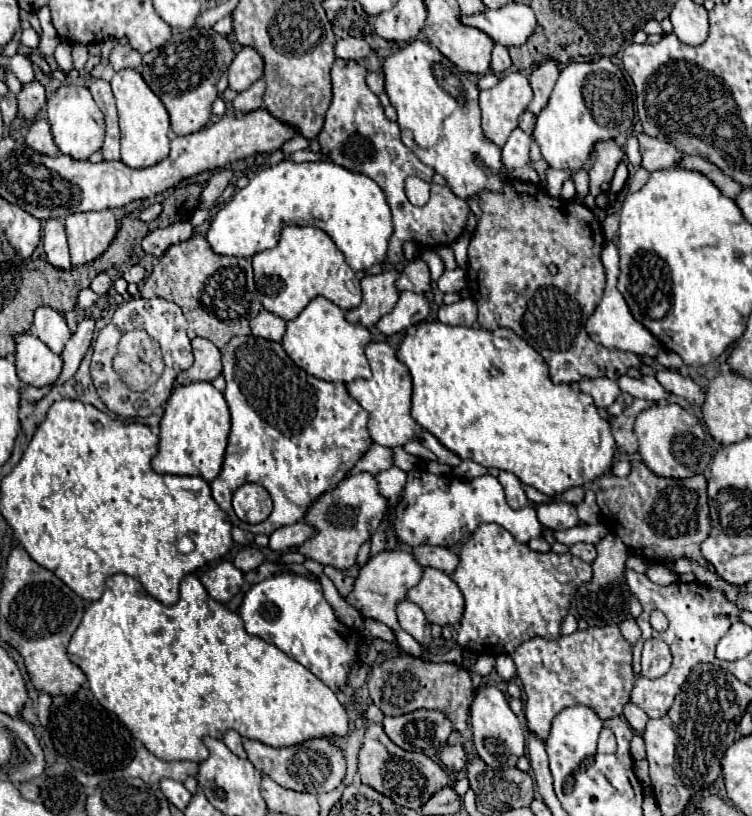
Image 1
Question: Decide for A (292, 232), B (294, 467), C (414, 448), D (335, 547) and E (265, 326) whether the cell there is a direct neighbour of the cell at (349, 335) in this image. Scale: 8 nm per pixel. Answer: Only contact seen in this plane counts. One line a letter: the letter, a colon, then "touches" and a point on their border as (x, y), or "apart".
A: touches (314, 298)
B: touches (306, 370)
C: apart
D: apart
E: touches (284, 331)

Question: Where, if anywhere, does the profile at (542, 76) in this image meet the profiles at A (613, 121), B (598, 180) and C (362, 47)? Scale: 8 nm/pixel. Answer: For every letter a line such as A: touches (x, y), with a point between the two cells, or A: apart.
A: touches (551, 92)
B: apart
C: apart

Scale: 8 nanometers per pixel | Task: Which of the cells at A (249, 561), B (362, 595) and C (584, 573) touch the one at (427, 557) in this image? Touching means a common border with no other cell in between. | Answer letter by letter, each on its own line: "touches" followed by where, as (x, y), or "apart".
A: apart
B: touches (414, 558)
C: touches (457, 563)

